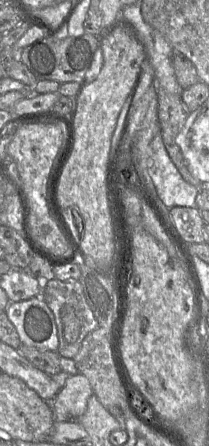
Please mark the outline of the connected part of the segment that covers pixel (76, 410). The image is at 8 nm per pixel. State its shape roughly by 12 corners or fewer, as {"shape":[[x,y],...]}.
{"shape":[[83,374],[69,375],[52,402],[55,421],[83,415],[93,394]]}

